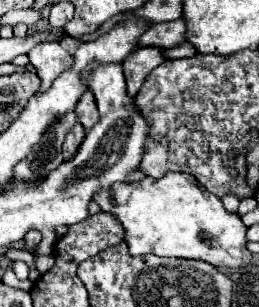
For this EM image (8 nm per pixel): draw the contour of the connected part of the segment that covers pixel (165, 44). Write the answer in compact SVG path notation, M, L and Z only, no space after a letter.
M178 18L172 22L152 24L148 32L140 38L138 46L156 46L156 48L174 48L186 42L186 20Z

